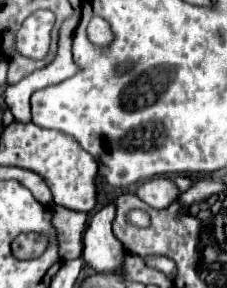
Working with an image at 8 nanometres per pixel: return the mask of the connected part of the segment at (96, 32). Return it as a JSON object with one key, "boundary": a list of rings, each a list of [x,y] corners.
{"boundary":[[[94,17],[90,21],[90,25],[88,25],[88,37],[96,45],[109,45],[114,38],[109,24],[104,19],[100,19],[100,17]]]}

